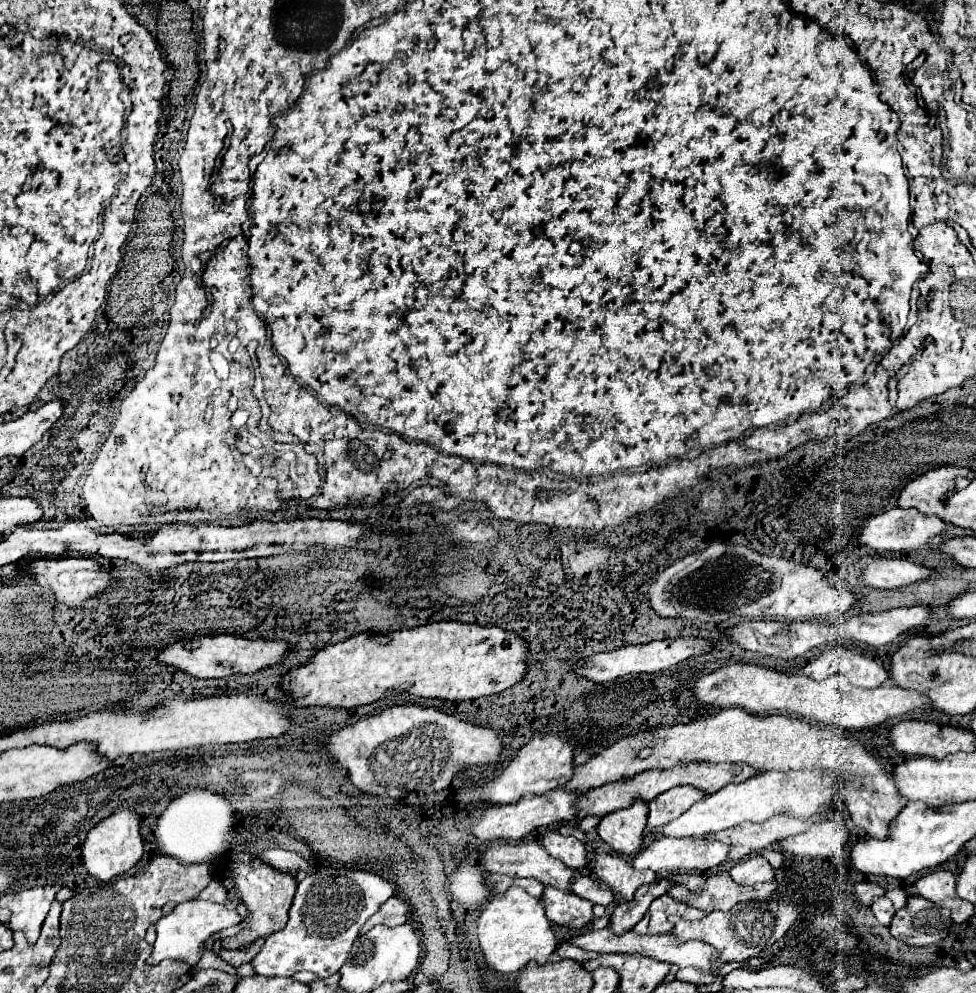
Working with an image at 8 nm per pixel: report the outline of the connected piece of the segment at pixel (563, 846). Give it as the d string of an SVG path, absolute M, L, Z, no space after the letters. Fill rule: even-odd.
M549 829L543 833L541 843L551 857L563 861L571 869L583 869L587 865L585 845L577 837L563 837L559 831Z

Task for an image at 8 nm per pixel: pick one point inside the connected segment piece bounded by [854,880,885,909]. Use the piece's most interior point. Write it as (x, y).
(865, 891)

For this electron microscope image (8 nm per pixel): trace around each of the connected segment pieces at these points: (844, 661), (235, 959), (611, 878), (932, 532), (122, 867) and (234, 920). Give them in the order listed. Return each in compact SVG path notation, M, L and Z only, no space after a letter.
M831 649L817 657L815 661L809 661L803 669L805 675L809 675L815 681L821 681L829 675L843 675L849 679L849 683L855 683L865 689L875 689L887 679L887 671L881 665L881 661L863 655L855 649Z
M257 939L257 941L251 943L251 949L229 950L222 948L220 957L228 963L233 963L233 967L241 967L243 963L249 963L259 953L259 949L263 947L263 943L265 943L265 939Z
M603 847L595 849L595 875L597 879L607 885L611 891L621 895L621 899L629 901L633 899L633 893L647 883L653 883L657 875L653 871L637 871L631 867L631 863L619 855L607 853Z
M889 509L877 517L869 517L867 523L863 523L863 531L857 535L857 543L863 547L869 547L873 551L913 551L925 543L929 543L933 537L943 533L947 529L947 523L939 517L927 517L917 509Z
M125 807L125 809L113 811L109 817L99 821L99 825L95 825L87 833L81 855L83 855L85 869L89 871L89 875L93 875L99 881L109 881L109 879L129 871L141 859L143 841L141 841L141 833L139 833L139 823L141 823L139 813L135 813L135 809L131 809L131 807Z
M201 899L179 903L171 913L163 915L155 923L157 939L153 943L153 953L147 961L151 965L157 965L163 959L177 959L195 967L201 959L201 945L213 935L213 931L221 931L239 923L241 923L241 915L231 905L221 905L221 903L201 901Z

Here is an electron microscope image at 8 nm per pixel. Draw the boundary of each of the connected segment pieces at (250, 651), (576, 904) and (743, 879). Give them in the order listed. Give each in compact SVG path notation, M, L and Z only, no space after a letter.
M203 635L203 637L195 637L191 645L185 643L173 643L173 645L165 645L161 651L157 651L155 661L171 665L179 671L185 671L193 677L227 677L227 675L235 675L235 673L253 673L259 671L263 667L275 665L279 663L279 659L283 657L283 653L287 651L287 643L283 641L265 641L265 639L245 639L239 635Z
M545 885L541 901L545 903L547 919L571 929L581 929L591 923L591 903L577 897L571 891L559 891L553 885Z
M753 855L749 859L739 861L729 871L729 875L739 885L755 885L755 883L765 883L765 881L773 881L775 879L773 867L761 855Z

